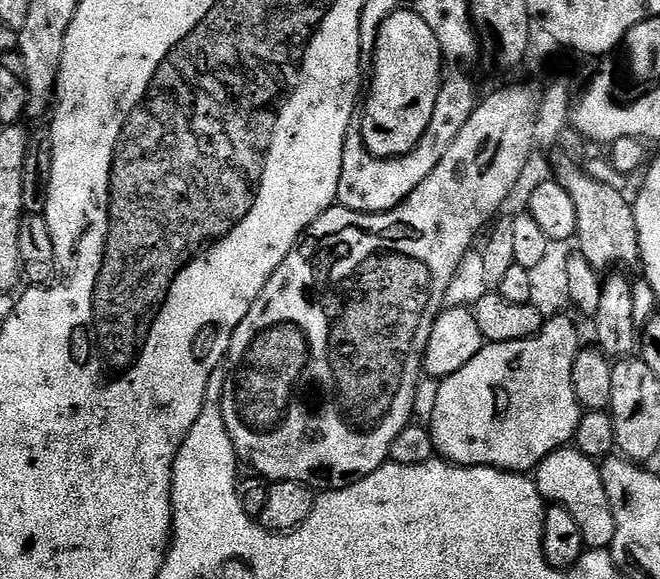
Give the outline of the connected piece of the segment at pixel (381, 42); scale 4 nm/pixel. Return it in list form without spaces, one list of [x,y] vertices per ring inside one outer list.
[[[400,9],[383,20],[372,53],[374,72],[366,104],[362,106],[360,140],[365,151],[380,159],[395,159],[411,152],[428,126],[444,77],[443,52],[436,31],[417,12]]]

